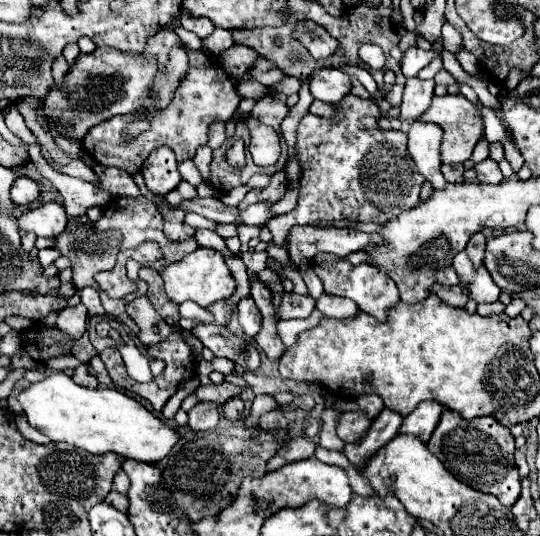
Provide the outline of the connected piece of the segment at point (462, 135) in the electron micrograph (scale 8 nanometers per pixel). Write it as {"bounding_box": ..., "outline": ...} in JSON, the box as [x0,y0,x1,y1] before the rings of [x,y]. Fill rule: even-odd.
{"bounding_box":[418,95,484,163],"outline":[[[444,95],[444,97],[434,97],[430,109],[418,119],[424,123],[436,123],[442,127],[444,135],[442,135],[442,163],[464,163],[466,159],[470,159],[472,149],[476,145],[476,141],[482,135],[484,129],[484,121],[480,111],[464,97],[464,95]]]}

